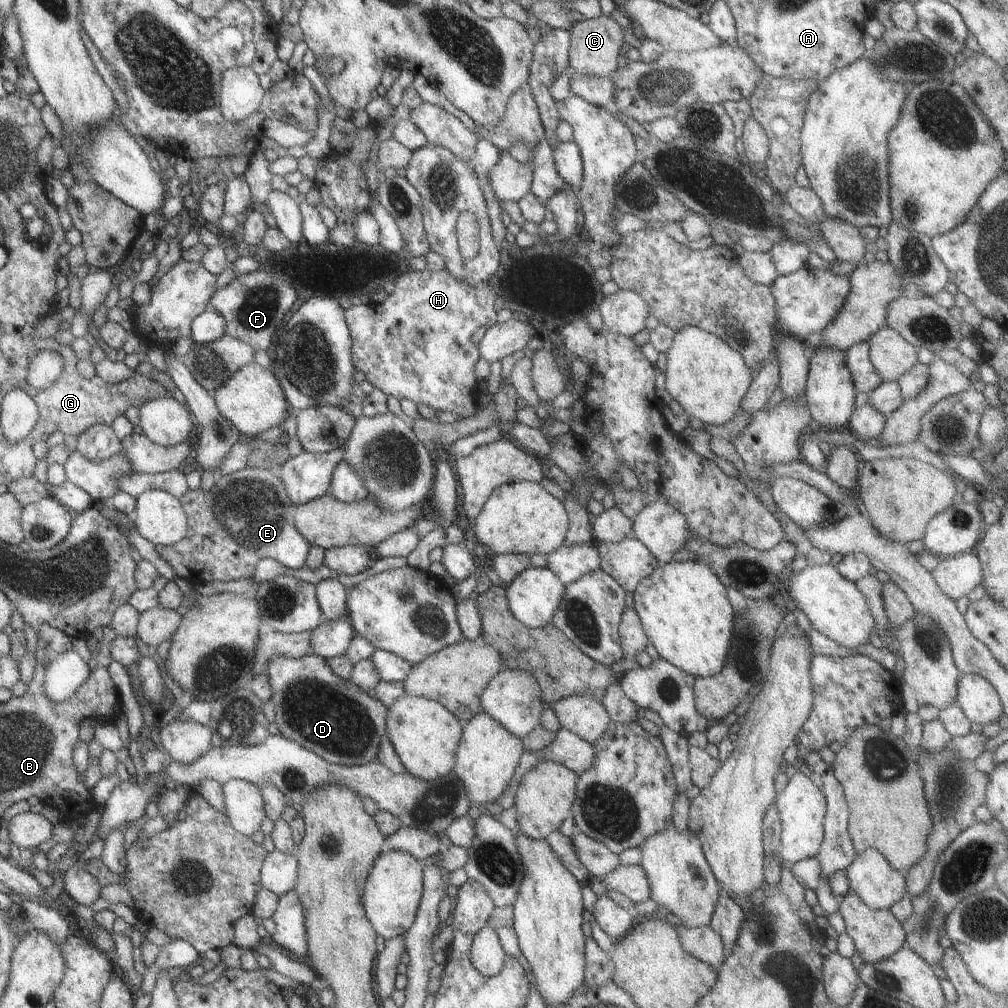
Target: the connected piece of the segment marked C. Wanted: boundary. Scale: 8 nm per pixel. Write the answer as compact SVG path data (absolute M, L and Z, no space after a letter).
M600 14L595 18L584 19L570 26L568 46L568 67L571 72L592 76L608 77L617 67L617 58L624 50L621 28L609 15Z

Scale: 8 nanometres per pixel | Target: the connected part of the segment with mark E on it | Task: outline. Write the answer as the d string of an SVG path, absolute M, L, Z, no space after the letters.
M245 466L217 477L206 491L199 487L187 490L179 502L186 516L186 531L180 541L167 546L154 547L161 560L173 569L175 577L183 577L191 586L211 580L231 582L253 575L255 566L263 558L271 558L281 566L297 570L304 566L310 544L296 531L292 523L294 506L287 498L284 484L271 469Z

